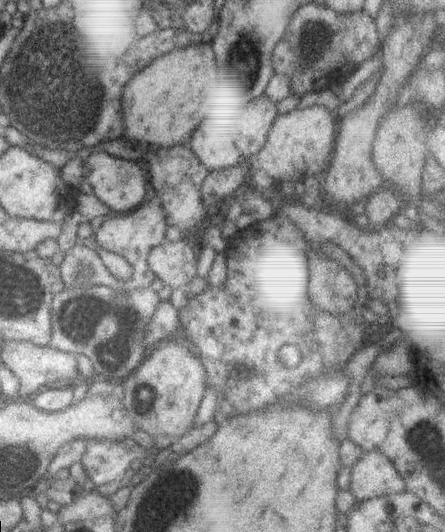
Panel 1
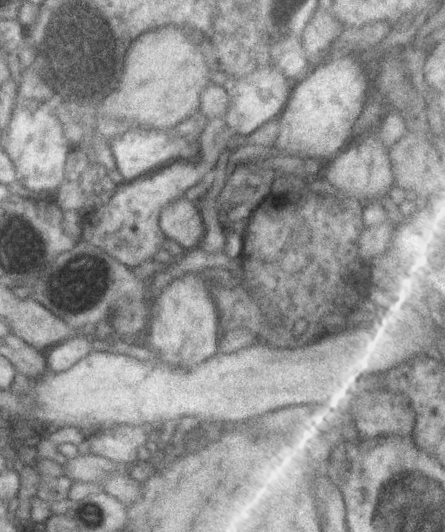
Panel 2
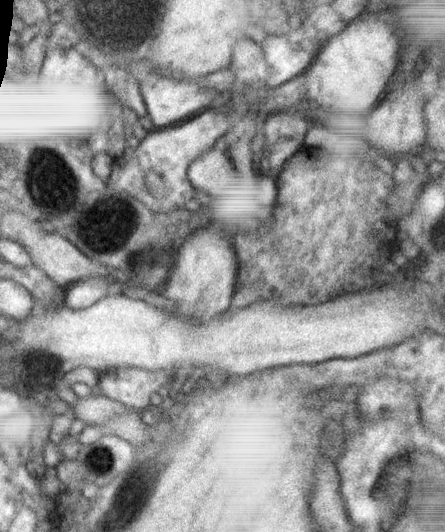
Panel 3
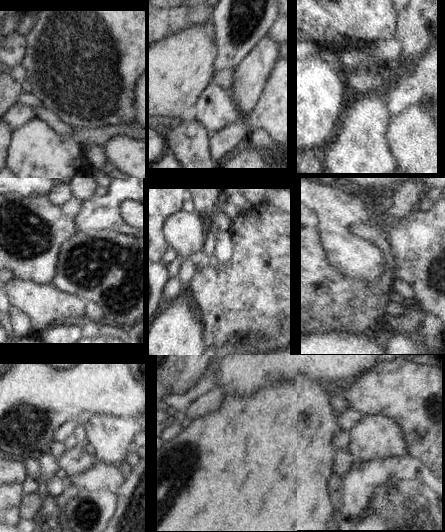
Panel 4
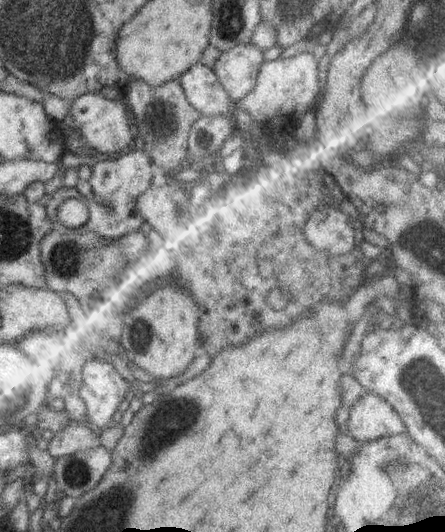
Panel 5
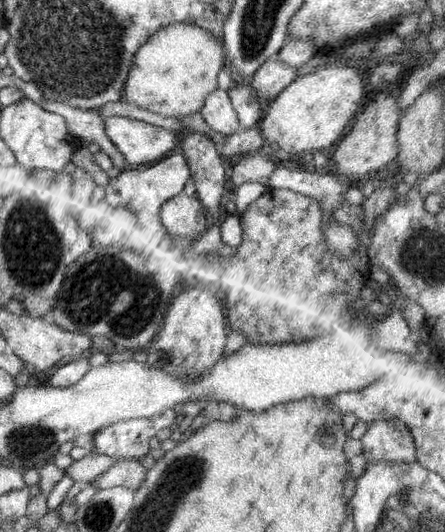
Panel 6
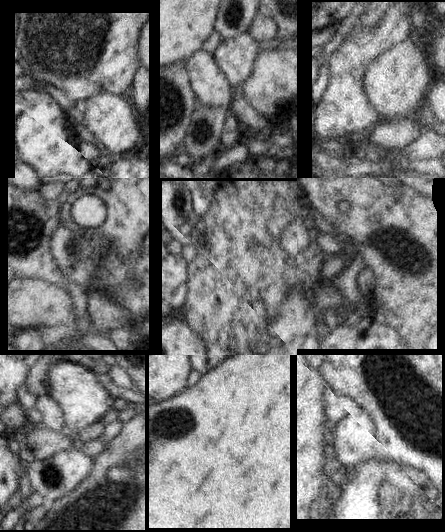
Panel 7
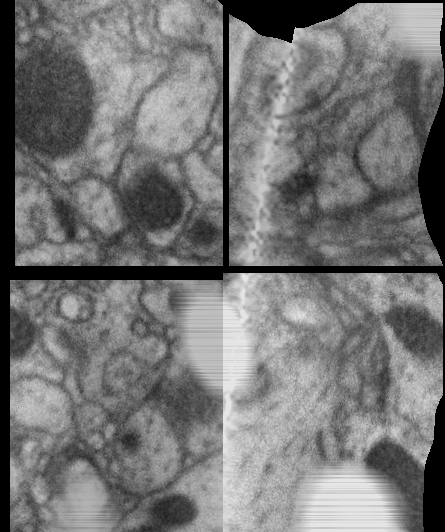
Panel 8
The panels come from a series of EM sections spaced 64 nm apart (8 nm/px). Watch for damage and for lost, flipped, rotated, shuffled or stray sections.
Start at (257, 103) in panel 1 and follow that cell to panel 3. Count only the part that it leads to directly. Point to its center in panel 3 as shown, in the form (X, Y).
(323, 23)

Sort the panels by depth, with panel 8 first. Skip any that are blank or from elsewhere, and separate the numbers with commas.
8, 7, 5, 1, 4, 6, 3, 2

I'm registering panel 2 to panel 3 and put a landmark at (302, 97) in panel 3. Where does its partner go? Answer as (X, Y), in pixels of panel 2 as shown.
(272, 145)

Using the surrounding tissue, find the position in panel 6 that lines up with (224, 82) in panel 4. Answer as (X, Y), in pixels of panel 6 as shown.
(233, 95)

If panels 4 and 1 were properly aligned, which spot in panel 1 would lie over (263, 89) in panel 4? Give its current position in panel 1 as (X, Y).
(266, 135)

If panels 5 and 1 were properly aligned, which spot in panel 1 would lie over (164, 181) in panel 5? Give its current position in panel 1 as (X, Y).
(175, 240)

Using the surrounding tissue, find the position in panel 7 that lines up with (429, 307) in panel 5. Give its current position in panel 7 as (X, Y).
(388, 297)

